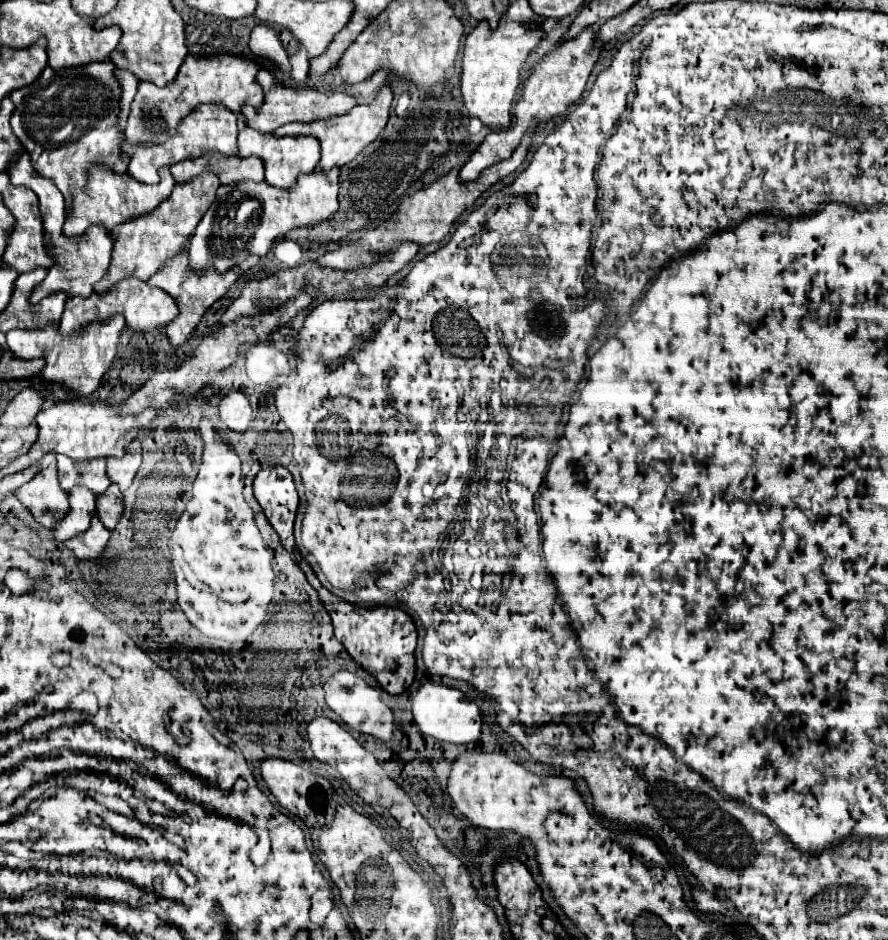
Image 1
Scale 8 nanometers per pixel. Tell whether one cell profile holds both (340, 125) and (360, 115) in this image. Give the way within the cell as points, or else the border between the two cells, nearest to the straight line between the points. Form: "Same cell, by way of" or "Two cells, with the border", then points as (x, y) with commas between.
Same cell, by way of (352, 127)

